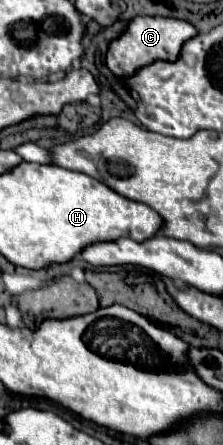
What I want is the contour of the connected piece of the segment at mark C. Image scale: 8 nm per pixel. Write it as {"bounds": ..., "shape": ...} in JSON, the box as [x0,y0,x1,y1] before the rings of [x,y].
{"bounds":[106,16,198,78],"shape":[[[138,16],[130,22],[126,32],[110,44],[110,50],[106,56],[106,66],[118,78],[134,76],[134,72],[138,72],[140,68],[144,68],[156,60],[168,60],[168,62],[178,60],[182,44],[188,42],[190,38],[194,38],[196,34],[198,34],[196,28],[192,24],[188,24],[186,20],[162,18],[162,16]]]}

